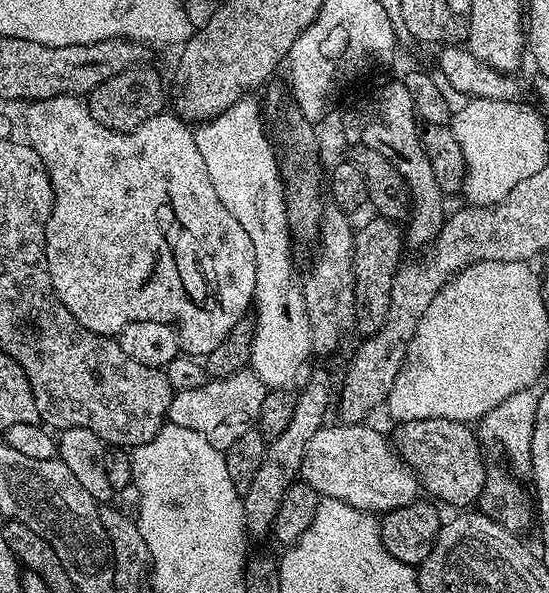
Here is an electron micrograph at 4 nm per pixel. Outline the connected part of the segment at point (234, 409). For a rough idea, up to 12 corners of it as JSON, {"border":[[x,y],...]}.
{"border":[[252,369],[176,392],[168,421],[227,451],[261,417]]}

